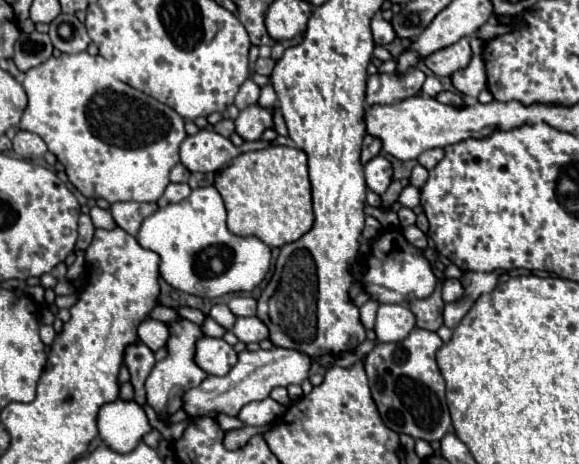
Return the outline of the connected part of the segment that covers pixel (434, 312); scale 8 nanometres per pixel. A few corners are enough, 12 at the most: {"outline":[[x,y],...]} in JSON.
{"outline":[[442,282],[427,299],[409,309],[417,327],[437,331],[443,325]]}

